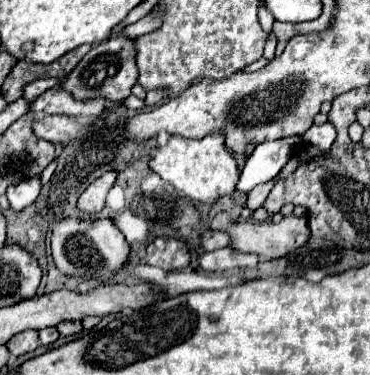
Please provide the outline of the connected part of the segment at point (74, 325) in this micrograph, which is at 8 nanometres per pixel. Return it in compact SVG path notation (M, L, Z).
M61 322L57 326L57 330L61 336L77 336L83 332L83 326L81 326L81 322Z

